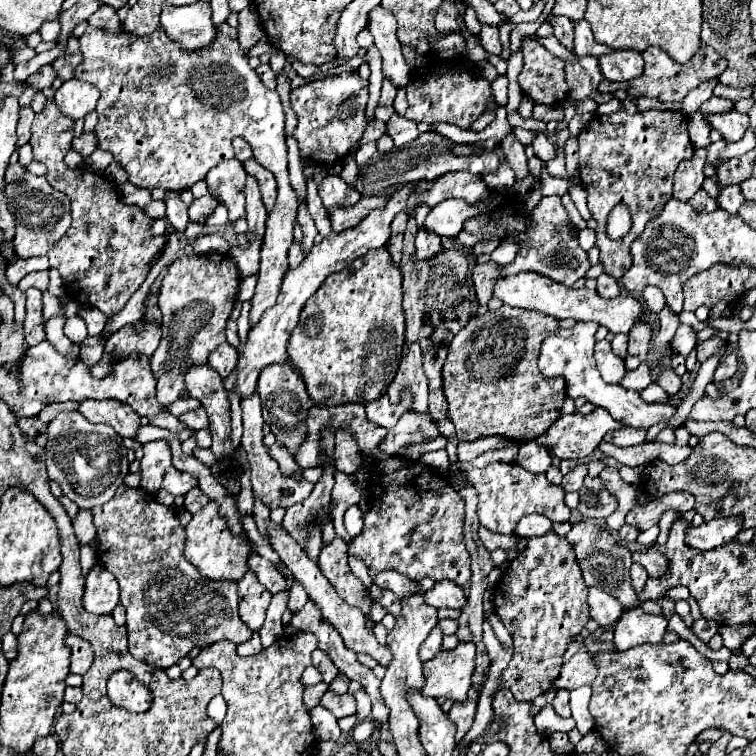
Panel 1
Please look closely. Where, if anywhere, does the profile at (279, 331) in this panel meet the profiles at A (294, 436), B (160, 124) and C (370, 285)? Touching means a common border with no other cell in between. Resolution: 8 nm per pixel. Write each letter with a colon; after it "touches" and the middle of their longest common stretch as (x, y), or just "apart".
A: touches (265, 366)
B: touches (275, 301)
C: touches (317, 290)

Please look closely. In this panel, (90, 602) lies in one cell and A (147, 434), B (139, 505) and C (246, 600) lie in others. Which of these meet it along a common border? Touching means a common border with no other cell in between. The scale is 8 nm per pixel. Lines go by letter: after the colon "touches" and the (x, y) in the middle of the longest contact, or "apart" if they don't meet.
A: apart
B: touches (113, 576)
C: apart

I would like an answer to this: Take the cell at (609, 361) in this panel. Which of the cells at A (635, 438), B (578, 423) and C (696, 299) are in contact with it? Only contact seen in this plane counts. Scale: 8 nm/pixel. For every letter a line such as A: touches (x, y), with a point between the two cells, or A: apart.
A: apart
B: apart
C: apart

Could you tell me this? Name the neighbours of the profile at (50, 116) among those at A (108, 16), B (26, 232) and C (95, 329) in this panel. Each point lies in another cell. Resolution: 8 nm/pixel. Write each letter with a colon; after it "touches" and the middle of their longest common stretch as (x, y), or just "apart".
A: apart
B: touches (70, 210)
C: touches (102, 312)

